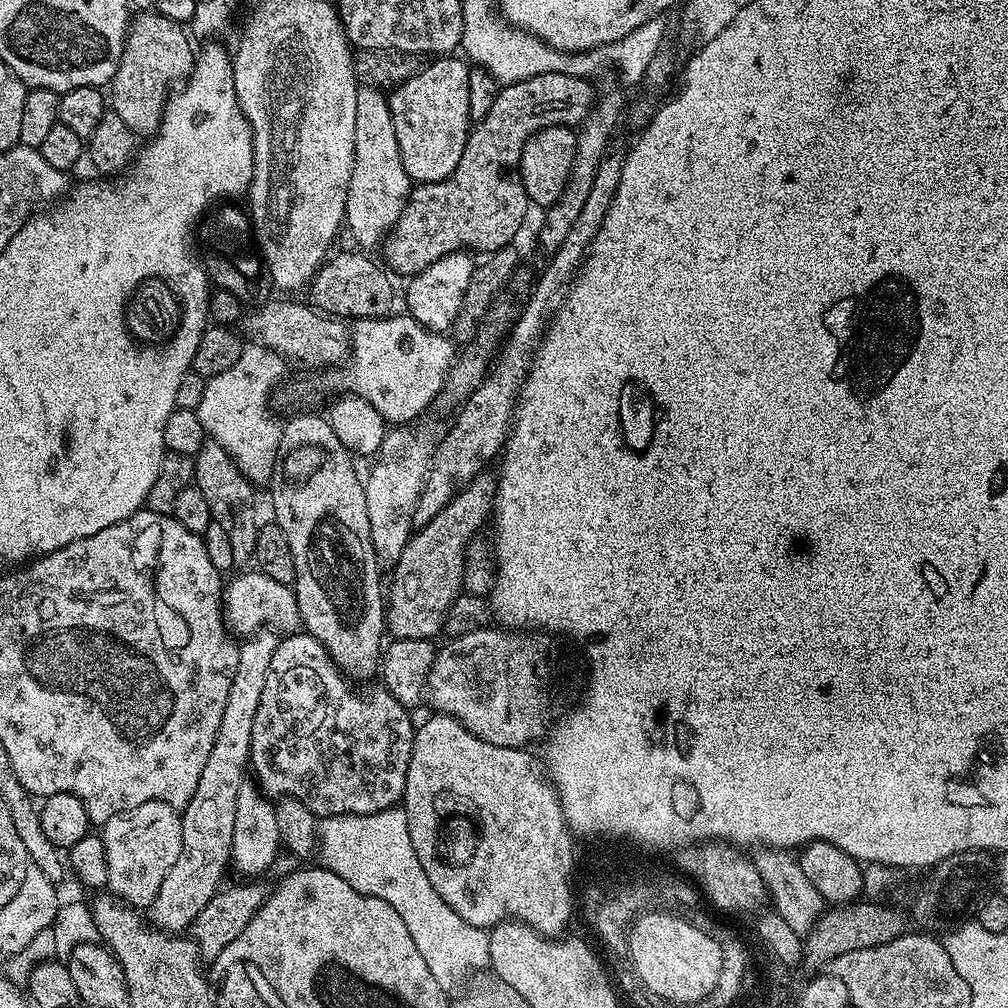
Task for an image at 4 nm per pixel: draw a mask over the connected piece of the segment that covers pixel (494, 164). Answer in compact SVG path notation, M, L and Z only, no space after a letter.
M546 73L530 77L529 80L503 85L500 88L501 92L493 98L488 113L477 124L475 121L474 127L469 131L468 141L462 150L462 158L458 158L458 166L452 171L452 175L438 182L416 184L409 191L408 201L404 203L398 222L392 225L384 238L382 253L384 252L385 261L383 260L383 263L397 277L400 275L404 276L403 278L411 278L417 276L422 270L426 270L426 266L438 262L438 258L451 252L471 250L473 253L491 254L497 252L499 248L509 247L513 243L512 239L519 234L520 227L528 216L528 208L530 209L530 201L520 177L522 150L528 139L538 130L555 124L565 126L583 124L594 107L594 92L592 96L590 84L582 77Z

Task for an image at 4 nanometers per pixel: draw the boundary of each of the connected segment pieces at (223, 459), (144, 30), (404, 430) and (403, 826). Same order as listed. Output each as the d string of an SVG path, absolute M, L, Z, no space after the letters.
M205 439L204 444L196 451L194 457L196 465L196 474L194 477L194 486L202 490L206 502L210 502L212 519L222 530L226 530L226 535L230 537L230 547L234 549L234 562L237 566L253 559L256 554L256 533L258 531L258 519L256 512L252 509L252 492L254 485L241 474L234 458L226 454L218 442Z
M145 10L129 23L128 37L124 39L120 65L110 85L110 91L112 91L112 96L110 92L110 108L111 111L118 114L118 118L122 118L122 122L126 122L126 126L137 137L148 138L159 133L160 119L164 117L164 108L168 105L170 93L174 86L187 81L192 72L194 63L194 48L192 52L192 46L194 44L189 33L181 25L170 22L170 18L161 16L155 10Z
M396 426L389 429L378 453L378 462L364 478L371 544L374 546L377 561L386 566L394 566L402 556L402 550L408 545L412 533L412 507L424 488L434 455L434 442L432 444L426 433L415 428Z
M389 810L375 812L369 816L329 816L321 819L319 827L318 856L321 856L323 867L332 869L342 877L354 890L367 896L382 898L394 910L398 910L398 918L406 922L406 930L410 930L410 938L414 938L414 946L418 946L418 954L426 958L426 966L430 966L430 974L438 978L445 986L460 984L468 976L468 968L489 967L488 932L482 928L470 926L442 898L438 898L438 890L430 886L430 878L426 878L426 870L422 870L422 862L418 862L418 854L414 854L414 842L410 842L408 823L403 811Z

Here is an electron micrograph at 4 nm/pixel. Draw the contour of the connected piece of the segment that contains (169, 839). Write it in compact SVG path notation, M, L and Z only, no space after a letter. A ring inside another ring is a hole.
M151 800L134 810L126 810L110 818L102 826L108 866L107 891L116 899L137 910L151 909L162 878L170 874L170 866L182 850L181 813L165 800Z

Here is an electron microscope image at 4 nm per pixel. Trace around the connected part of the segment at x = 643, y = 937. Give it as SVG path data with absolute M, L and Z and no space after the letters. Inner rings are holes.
M651 910L637 915L635 923L628 934L627 952L634 956L632 971L647 980L648 987L673 1000L702 1000L714 991L718 983L719 968L722 958L718 958L718 947L714 942L704 939L694 931L692 922L683 915L671 916L668 910ZM664 950L670 950L670 962L674 966L666 966Z

